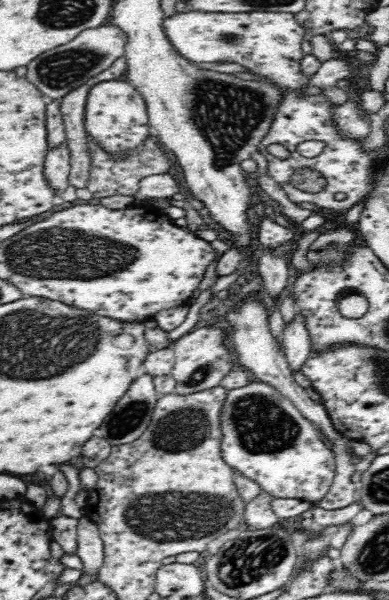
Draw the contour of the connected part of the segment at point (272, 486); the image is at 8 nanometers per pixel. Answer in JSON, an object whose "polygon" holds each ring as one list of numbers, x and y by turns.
{"polygon":[[261,381,229,389,220,420,223,461,259,484,263,493,308,502,325,497,336,474,336,455,319,439,316,425,286,395]]}

